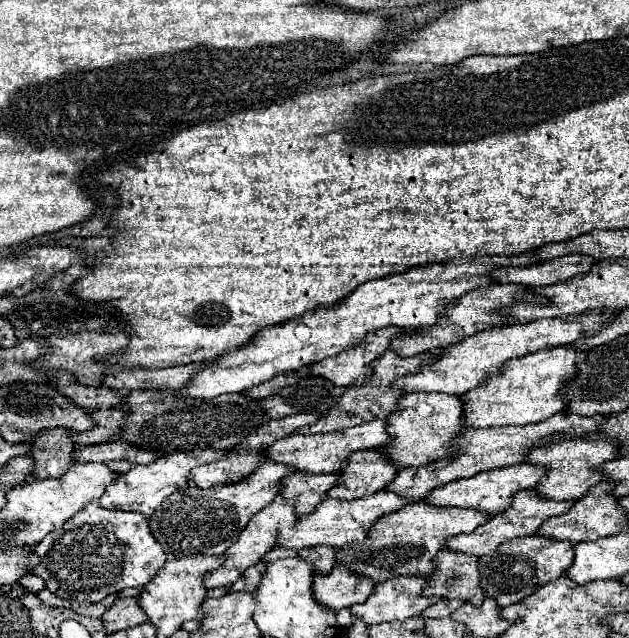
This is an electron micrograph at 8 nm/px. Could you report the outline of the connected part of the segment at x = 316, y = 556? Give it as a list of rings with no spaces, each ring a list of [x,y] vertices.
[[[312,546],[312,548],[302,548],[298,550],[300,558],[312,560],[314,562],[314,570],[316,574],[324,574],[330,572],[334,568],[334,560],[336,560],[336,548],[328,548],[328,546]]]

